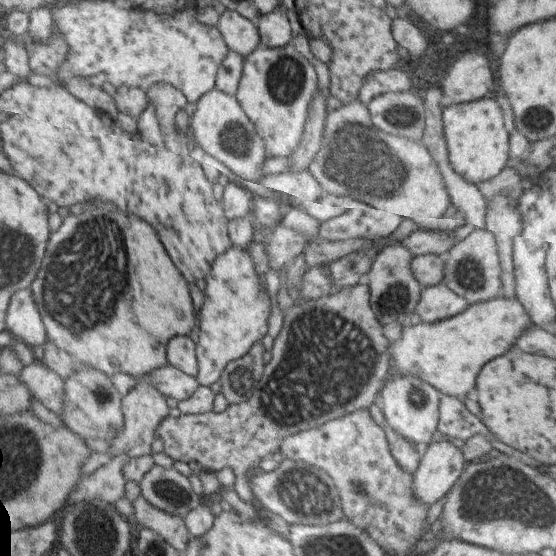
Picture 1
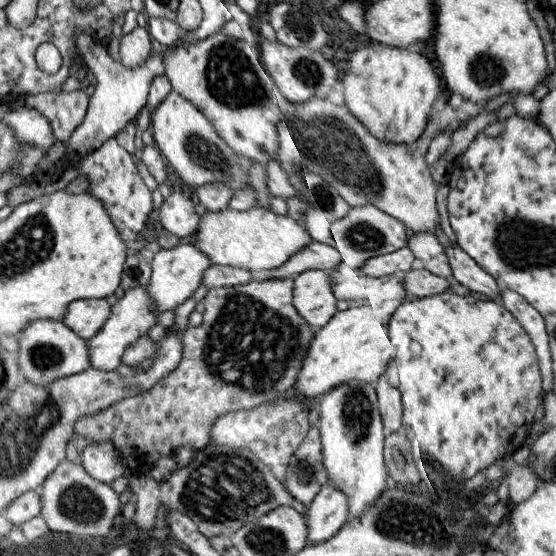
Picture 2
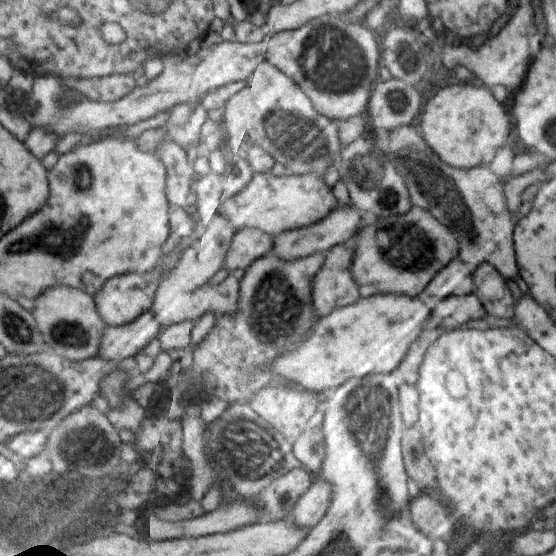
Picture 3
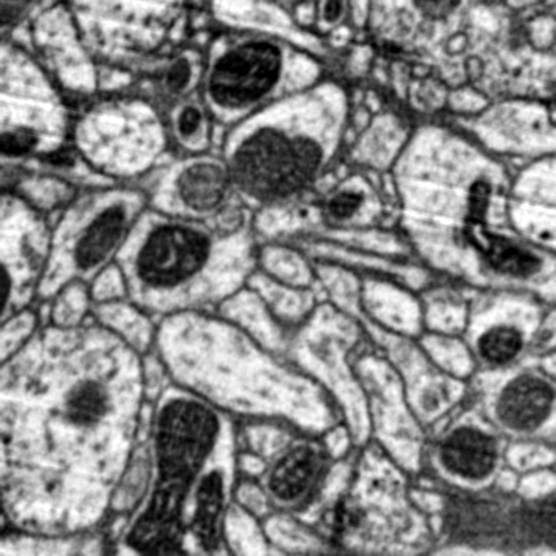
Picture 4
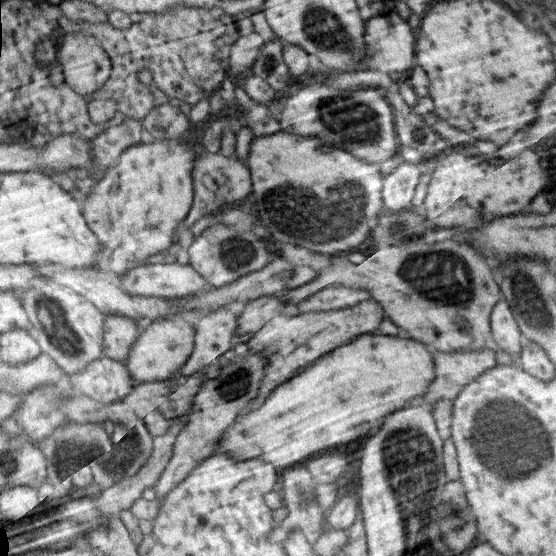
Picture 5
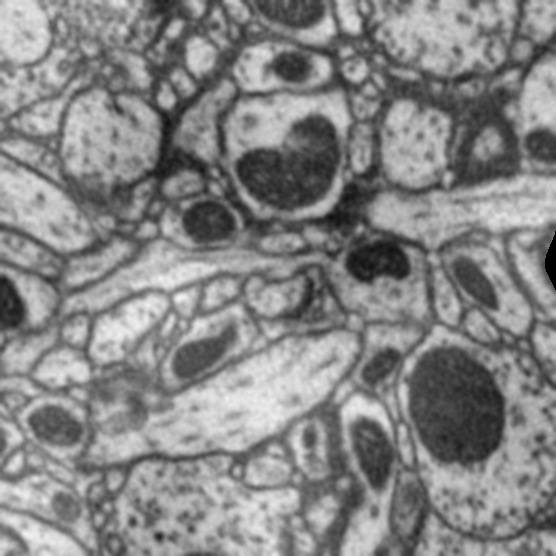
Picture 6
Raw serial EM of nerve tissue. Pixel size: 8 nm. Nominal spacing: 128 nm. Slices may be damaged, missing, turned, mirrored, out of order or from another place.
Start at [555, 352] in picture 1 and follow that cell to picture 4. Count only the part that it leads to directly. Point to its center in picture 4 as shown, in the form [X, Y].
[132, 326]

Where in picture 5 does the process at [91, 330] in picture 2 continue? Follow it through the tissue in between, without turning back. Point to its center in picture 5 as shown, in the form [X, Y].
[120, 333]

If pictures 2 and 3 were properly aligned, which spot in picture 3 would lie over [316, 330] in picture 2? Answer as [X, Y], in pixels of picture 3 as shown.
[345, 314]

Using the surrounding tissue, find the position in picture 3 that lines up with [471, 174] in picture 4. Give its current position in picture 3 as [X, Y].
[95, 162]

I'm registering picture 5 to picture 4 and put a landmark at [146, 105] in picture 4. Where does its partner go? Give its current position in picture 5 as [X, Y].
[454, 161]

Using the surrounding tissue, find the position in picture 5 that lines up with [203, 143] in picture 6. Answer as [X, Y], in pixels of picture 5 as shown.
[239, 179]

